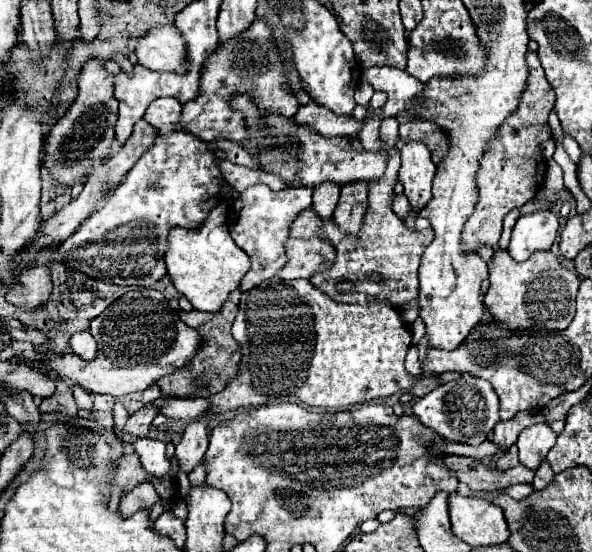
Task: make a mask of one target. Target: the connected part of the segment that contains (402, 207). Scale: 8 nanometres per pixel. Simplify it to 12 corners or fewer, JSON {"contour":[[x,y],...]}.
{"contour":[[394,195],[394,213],[412,217],[410,203],[404,195]]}

